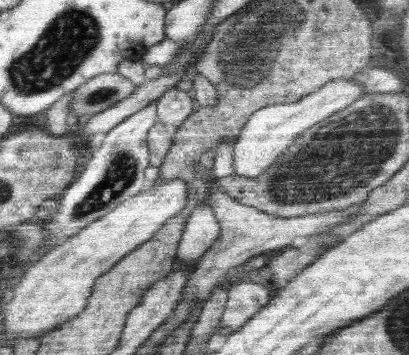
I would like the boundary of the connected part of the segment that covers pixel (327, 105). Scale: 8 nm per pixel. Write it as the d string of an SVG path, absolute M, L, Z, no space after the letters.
M355 77L335 79L323 85L311 95L305 96L299 102L274 104L259 108L257 112L253 112L249 116L249 120L241 128L235 142L232 144L234 147L233 175L247 178L262 175L271 166L275 166L277 157L283 155L289 149L289 145L295 142L297 135L323 121L327 116L347 108L365 94L365 87L363 87L360 79L355 79Z

